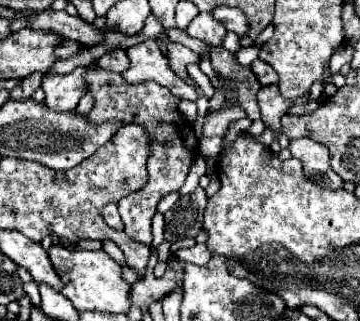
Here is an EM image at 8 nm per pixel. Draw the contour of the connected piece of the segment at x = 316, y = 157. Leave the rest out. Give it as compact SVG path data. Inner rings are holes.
M297 138L297 140L291 140L289 150L293 158L301 160L303 174L307 180L311 180L313 184L321 188L329 188L329 190L343 188L341 176L335 174L329 164L329 152L325 144L315 142L311 138Z

